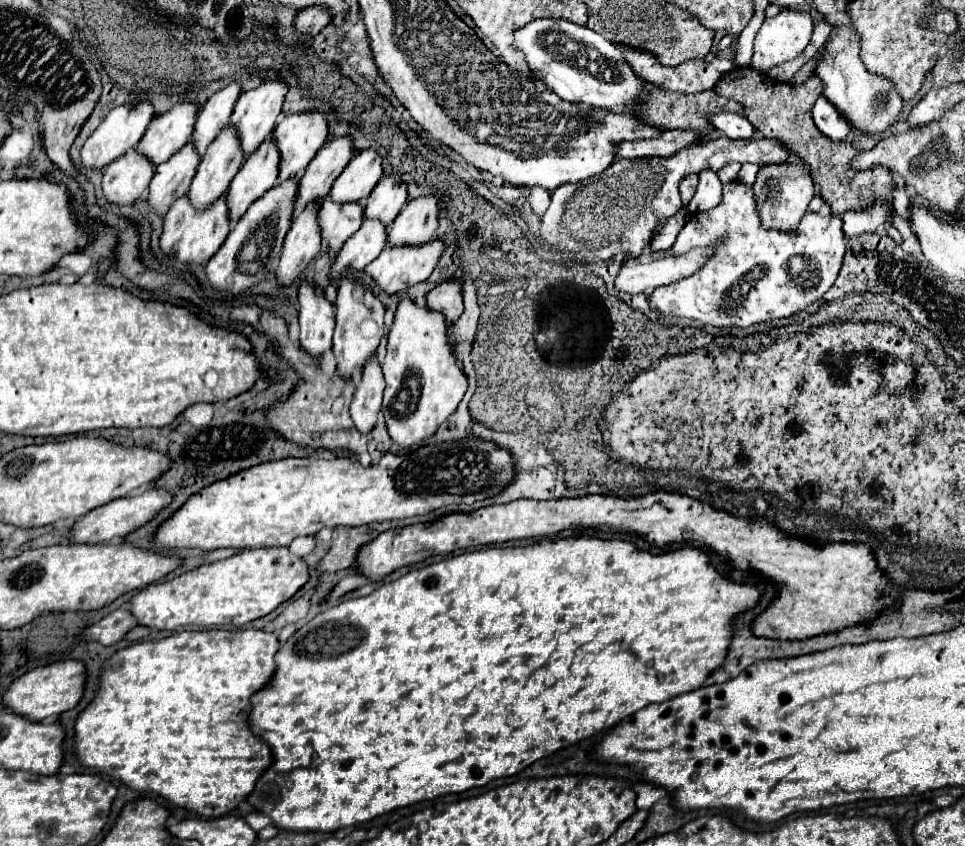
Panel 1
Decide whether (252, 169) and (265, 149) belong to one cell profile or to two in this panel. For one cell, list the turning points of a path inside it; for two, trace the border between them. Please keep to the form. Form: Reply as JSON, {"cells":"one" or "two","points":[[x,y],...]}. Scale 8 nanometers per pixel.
{"cells":"one","points":[[258,159]]}

